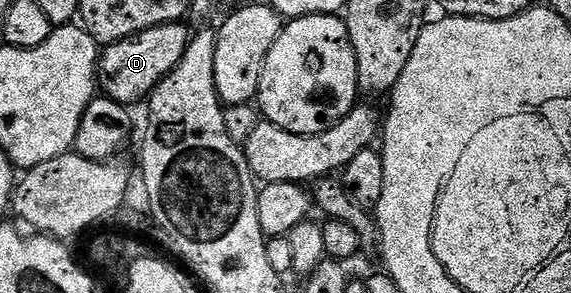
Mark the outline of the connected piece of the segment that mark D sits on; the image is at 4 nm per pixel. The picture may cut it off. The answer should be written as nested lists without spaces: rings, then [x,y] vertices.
[[[182,22],[161,25],[143,30],[133,37],[108,44],[100,54],[97,83],[102,94],[126,107],[143,102],[155,87],[175,68],[177,61],[185,57],[185,49],[192,37],[190,30],[183,28]]]

